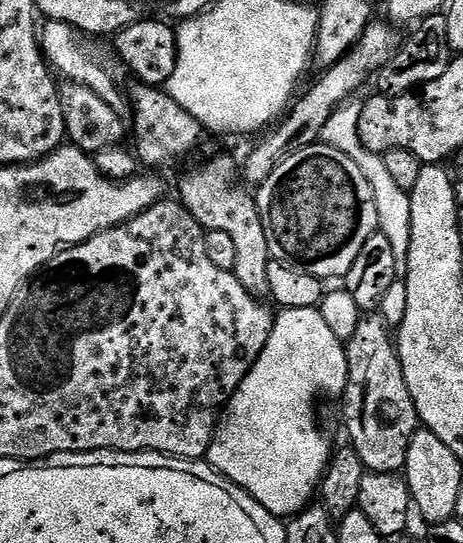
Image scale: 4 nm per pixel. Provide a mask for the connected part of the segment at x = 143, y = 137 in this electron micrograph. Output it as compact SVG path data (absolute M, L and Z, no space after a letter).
M146 85L136 86L135 91L135 144L134 150L140 160L151 167L163 167L182 155L187 155L199 143L199 138L205 135L203 126L173 97L167 94L166 90L148 87Z

